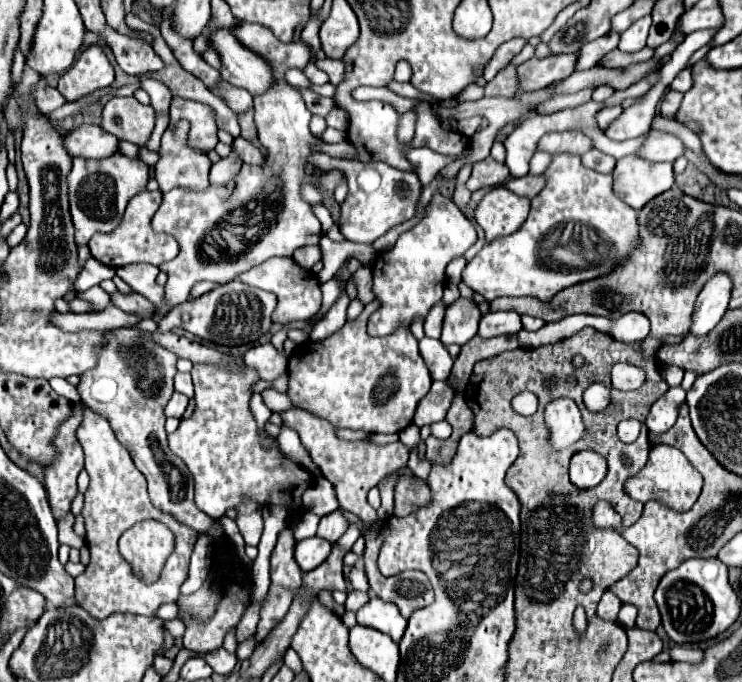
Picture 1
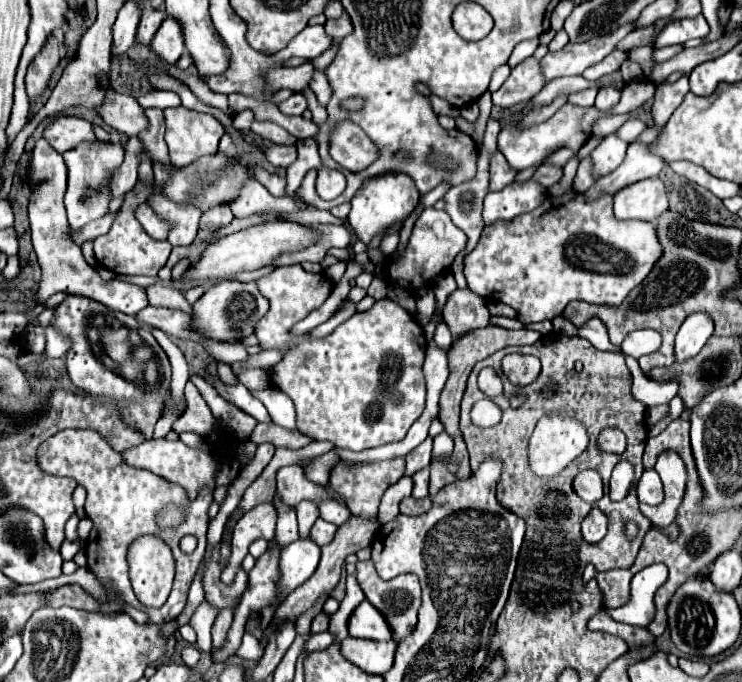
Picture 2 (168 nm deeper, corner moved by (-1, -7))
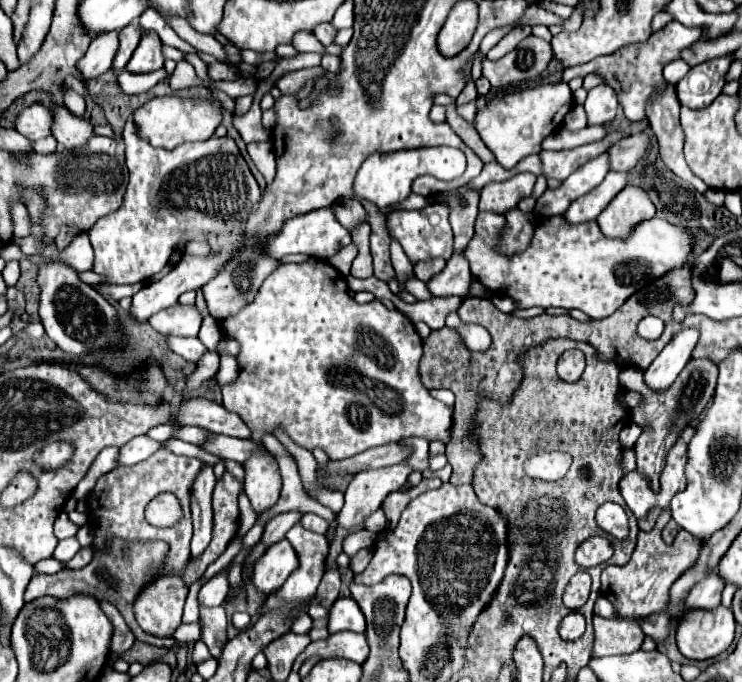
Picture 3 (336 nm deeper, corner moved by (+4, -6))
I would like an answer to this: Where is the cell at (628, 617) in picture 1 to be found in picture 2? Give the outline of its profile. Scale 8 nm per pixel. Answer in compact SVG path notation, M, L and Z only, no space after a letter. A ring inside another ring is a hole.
M653 564L637 572L630 583L631 602L619 608L605 608L605 612L617 622L647 628L655 616L653 596L667 577L668 569L664 564Z

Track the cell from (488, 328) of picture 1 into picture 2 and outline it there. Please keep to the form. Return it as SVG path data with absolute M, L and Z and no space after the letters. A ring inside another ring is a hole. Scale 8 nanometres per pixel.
M489 302L489 312L491 312L491 316L509 316L509 318L517 316L517 312L503 302Z

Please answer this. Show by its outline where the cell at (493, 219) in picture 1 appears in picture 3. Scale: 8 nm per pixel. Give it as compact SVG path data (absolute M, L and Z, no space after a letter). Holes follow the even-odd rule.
M518 173L516 177L502 181L502 183L490 183L480 191L480 211L490 213L508 213L518 207L518 203L532 195L536 183L534 173Z

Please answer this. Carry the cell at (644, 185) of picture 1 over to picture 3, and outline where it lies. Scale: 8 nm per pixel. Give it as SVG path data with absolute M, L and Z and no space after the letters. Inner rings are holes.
M626 185L606 211L598 215L598 225L604 235L608 237L626 237L634 225L638 225L644 219L654 217L654 203L650 203L650 197L642 187Z

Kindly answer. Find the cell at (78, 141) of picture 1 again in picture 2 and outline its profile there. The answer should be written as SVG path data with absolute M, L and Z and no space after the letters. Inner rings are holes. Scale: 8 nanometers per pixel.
M55 116L43 130L43 138L59 152L67 152L75 148L79 142L95 140L91 130L91 122L75 116Z

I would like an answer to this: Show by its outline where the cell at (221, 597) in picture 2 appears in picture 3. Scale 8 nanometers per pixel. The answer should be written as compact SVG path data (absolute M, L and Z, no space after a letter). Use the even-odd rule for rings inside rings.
M204 465L192 487L192 517L194 517L194 537L192 537L192 557L202 555L212 539L212 491L216 477L210 465Z

